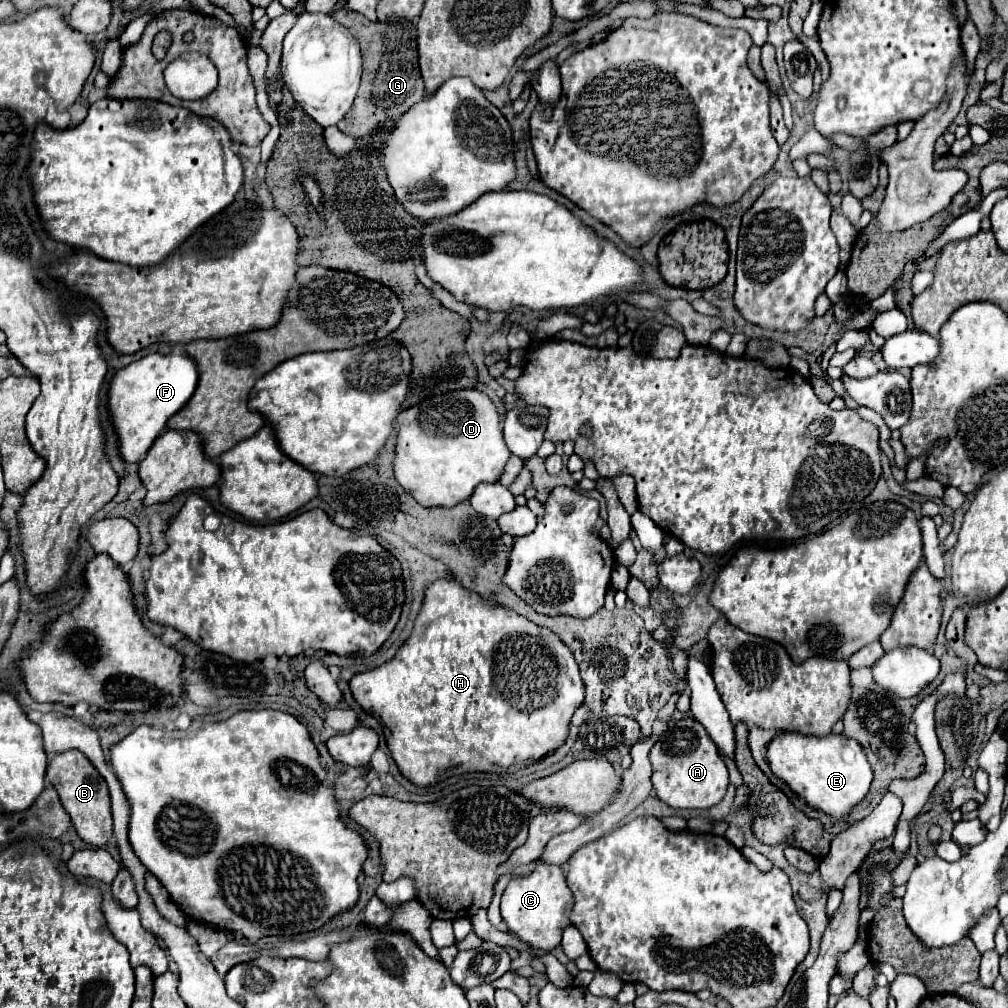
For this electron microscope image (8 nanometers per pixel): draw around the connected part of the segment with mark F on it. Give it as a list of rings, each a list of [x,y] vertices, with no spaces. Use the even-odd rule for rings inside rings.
[[[151,353],[129,363],[115,373],[109,387],[111,419],[119,435],[121,455],[125,461],[141,461],[155,439],[165,431],[167,421],[191,399],[197,387],[197,363],[189,353]]]

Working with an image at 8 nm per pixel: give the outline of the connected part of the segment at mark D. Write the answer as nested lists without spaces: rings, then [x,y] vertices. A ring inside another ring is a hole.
[[[453,391],[427,399],[397,417],[395,477],[425,507],[455,507],[469,499],[479,483],[497,483],[511,451],[503,441],[493,401],[477,391]]]

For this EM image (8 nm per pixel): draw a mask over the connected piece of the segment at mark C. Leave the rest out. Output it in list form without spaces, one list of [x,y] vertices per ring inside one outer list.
[[[537,861],[535,869],[525,877],[513,877],[501,897],[501,917],[509,931],[533,949],[553,951],[561,943],[561,933],[571,925],[569,915],[575,905],[573,893],[565,881],[565,873],[559,865]]]

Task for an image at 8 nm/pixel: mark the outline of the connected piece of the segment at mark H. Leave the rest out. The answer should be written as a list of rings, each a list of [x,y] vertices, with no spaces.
[[[443,577],[437,581],[431,581],[425,585],[423,591],[423,605],[421,611],[413,623],[413,631],[409,635],[409,639],[397,649],[395,657],[371,671],[365,673],[357,673],[351,681],[349,681],[353,699],[371,715],[381,717],[383,725],[383,733],[391,757],[395,759],[399,771],[417,785],[429,785],[437,781],[437,775],[445,769],[457,769],[459,773],[473,773],[473,771],[487,771],[487,773],[513,773],[519,769],[525,769],[527,765],[533,765],[535,761],[539,761],[541,757],[553,753],[555,749],[559,749],[569,733],[569,721],[571,715],[575,713],[575,709],[581,705],[585,693],[583,693],[583,681],[579,677],[579,667],[571,655],[571,651],[567,649],[565,643],[559,641],[559,637],[545,629],[539,627],[535,623],[531,623],[527,617],[515,613],[511,607],[499,605],[495,601],[485,601],[479,593],[469,591],[467,587],[463,587],[461,583],[457,583],[451,577]]]

